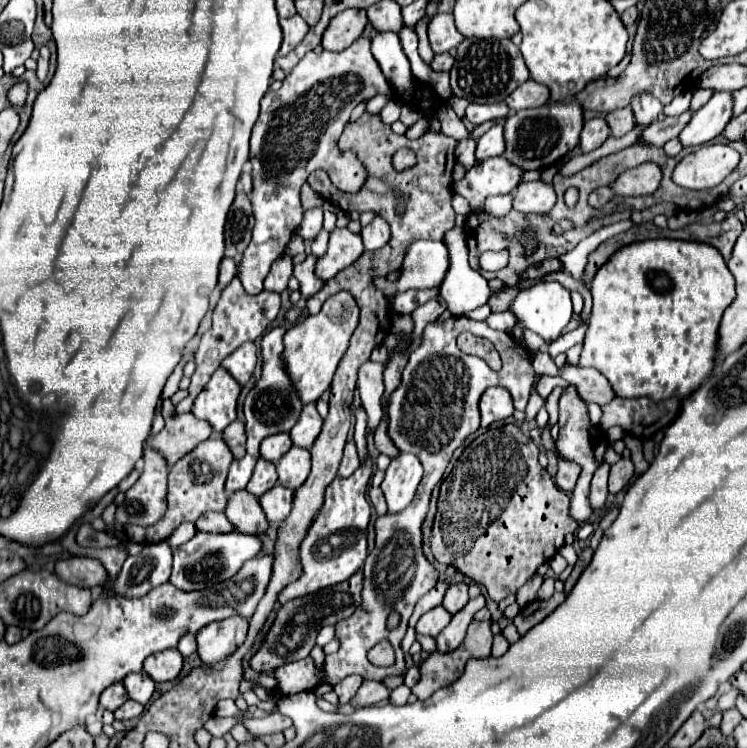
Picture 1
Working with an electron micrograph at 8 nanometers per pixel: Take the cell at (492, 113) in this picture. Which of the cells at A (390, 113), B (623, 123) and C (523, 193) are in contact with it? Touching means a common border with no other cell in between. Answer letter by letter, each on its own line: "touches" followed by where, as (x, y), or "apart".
A: apart
B: apart
C: apart

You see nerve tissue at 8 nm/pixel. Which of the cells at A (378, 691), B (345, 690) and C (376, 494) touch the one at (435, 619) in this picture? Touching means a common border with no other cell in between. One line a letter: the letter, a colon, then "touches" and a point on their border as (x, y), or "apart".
A: apart
B: apart
C: apart

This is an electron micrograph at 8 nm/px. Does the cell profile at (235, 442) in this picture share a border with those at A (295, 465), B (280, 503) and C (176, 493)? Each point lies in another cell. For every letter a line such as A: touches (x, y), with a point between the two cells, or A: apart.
A: apart
B: apart
C: touches (227, 445)

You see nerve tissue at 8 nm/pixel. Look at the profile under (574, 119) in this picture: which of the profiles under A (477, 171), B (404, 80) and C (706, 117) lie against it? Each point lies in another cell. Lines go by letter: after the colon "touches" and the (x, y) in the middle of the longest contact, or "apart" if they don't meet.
A: touches (513, 163)
B: apart
C: apart

